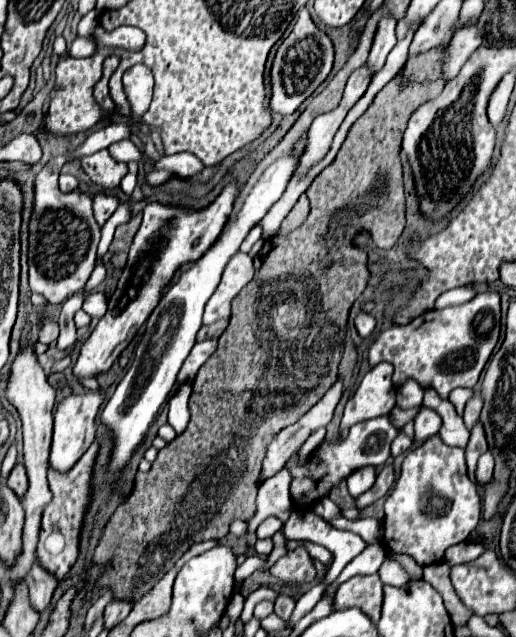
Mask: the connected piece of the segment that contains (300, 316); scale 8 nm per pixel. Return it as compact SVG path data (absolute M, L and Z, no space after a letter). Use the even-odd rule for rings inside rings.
M444 48L410 58L404 64L404 72L414 78L408 80L408 86L396 84L396 78L392 78L376 94L376 100L350 128L334 162L306 190L310 198L308 220L288 236L268 240L268 252L264 252L262 266L254 276L254 280L262 282L250 282L242 290L242 298L232 300L230 324L218 338L216 352L202 364L192 382L190 422L186 430L158 452L150 472L136 472L130 496L104 526L94 550L94 564L104 570L98 584L108 584L114 600L138 602L192 546L192 540L220 540L230 532L232 520L252 520L260 488L260 466L268 444L282 428L302 418L336 382L348 314L370 280L368 254L362 248L354 248L354 236L368 232L374 244L394 244L404 230L400 140L408 116L444 88L444 80L440 78L440 52Z

